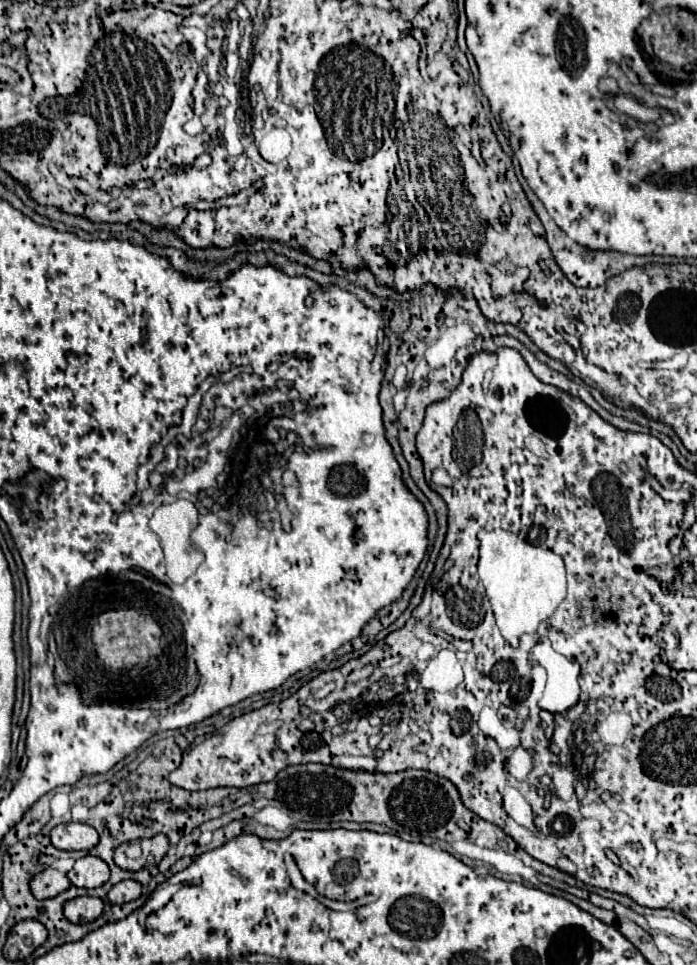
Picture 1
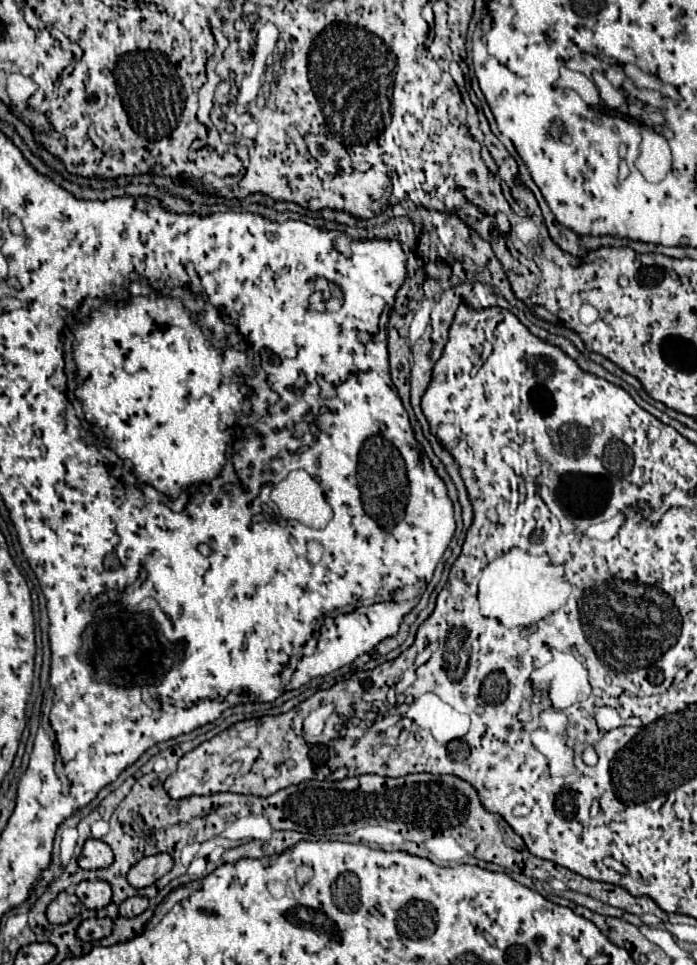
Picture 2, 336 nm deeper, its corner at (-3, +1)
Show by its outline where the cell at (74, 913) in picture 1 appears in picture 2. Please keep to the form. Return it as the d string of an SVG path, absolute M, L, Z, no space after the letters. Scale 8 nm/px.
M88 918L78 928L78 938L82 942L96 942L104 936L110 936L112 920L110 918Z

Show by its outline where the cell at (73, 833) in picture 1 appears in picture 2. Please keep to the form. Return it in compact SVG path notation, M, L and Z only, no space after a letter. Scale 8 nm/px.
M86 840L82 856L78 858L78 864L82 870L98 870L98 868L108 868L114 860L112 848L104 844L102 840Z

